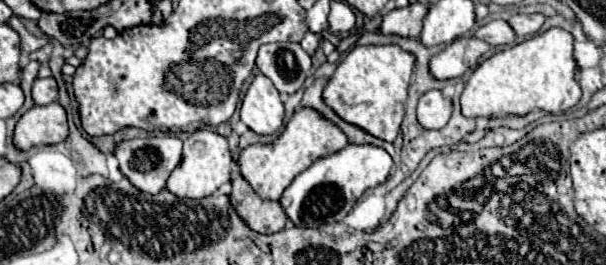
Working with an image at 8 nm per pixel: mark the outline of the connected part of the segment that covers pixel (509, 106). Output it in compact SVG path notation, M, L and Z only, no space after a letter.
M550 28L512 48L484 60L470 76L460 96L462 116L466 118L506 118L526 116L532 110L562 114L578 104L582 92L574 80L576 62L572 58L574 38L562 28Z

